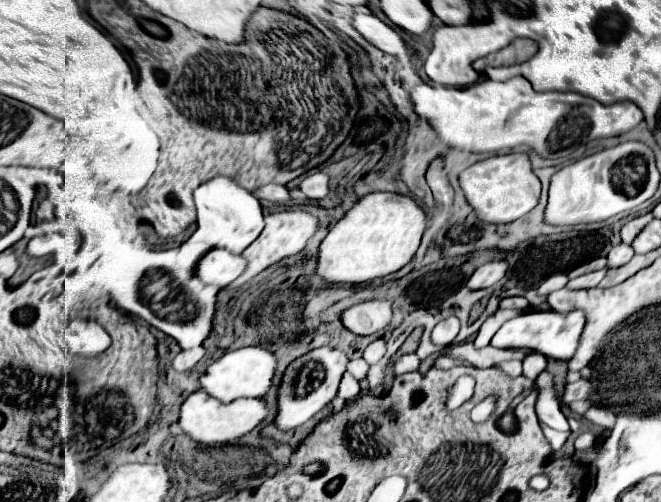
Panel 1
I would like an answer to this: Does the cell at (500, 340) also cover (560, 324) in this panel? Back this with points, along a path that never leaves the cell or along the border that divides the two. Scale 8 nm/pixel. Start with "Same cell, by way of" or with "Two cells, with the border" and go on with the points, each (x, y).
Same cell, by way of (550, 333)

